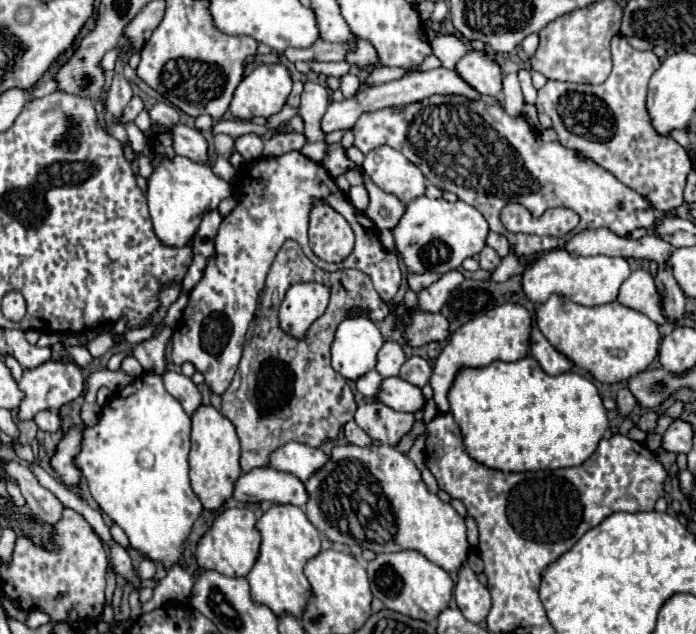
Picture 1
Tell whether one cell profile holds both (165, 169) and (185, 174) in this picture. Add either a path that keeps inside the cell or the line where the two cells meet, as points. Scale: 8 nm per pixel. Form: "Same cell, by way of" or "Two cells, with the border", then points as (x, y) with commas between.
Same cell, by way of (174, 173)

